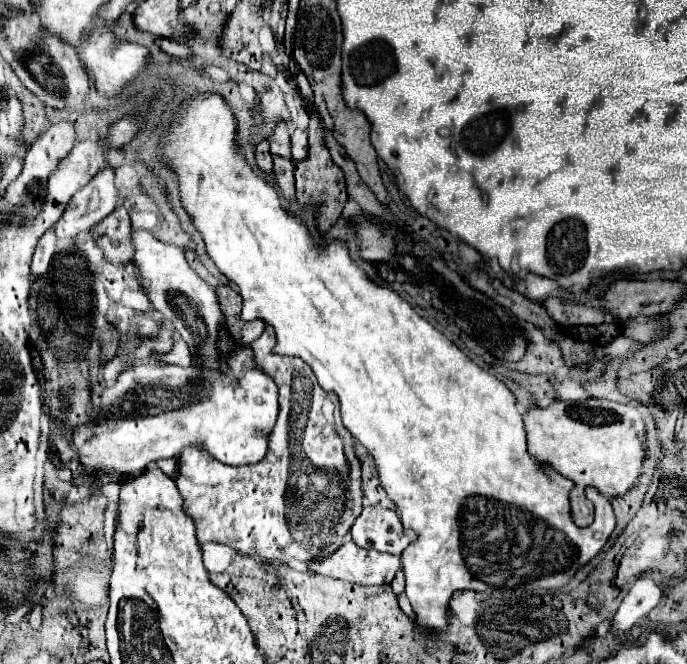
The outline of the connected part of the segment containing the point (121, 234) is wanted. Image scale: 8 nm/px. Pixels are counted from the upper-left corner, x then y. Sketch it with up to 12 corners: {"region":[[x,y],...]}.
{"region":[[125,206],[101,220],[93,236],[111,254],[135,254]]}

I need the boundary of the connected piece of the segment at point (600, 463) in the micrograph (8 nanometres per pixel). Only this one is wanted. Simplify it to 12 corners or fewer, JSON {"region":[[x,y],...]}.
{"region":[[611,400],[523,412],[527,452],[577,488],[621,496],[645,422]]}

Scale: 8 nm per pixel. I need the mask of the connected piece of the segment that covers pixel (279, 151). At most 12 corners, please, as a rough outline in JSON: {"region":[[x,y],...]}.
{"region":[[283,122],[271,134],[271,154],[291,158],[291,136]]}

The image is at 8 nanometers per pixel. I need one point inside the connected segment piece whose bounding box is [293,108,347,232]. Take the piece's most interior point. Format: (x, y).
(318, 178)

